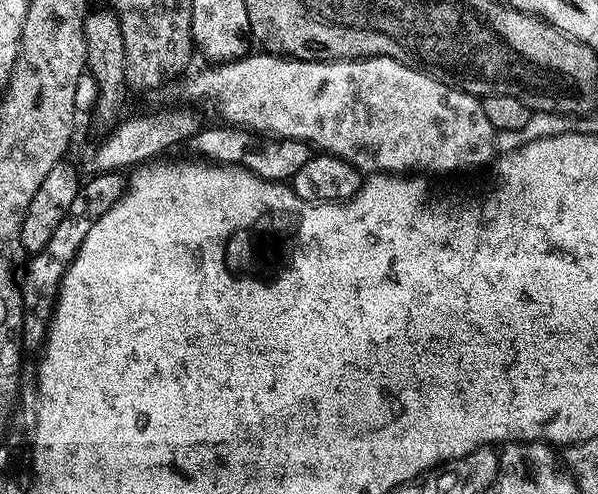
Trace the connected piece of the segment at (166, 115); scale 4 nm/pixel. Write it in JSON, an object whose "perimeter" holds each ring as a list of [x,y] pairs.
{"perimeter":[[[166,109],[154,113],[138,115],[127,120],[121,120],[116,128],[109,132],[104,143],[99,147],[96,157],[96,169],[101,172],[122,171],[124,167],[136,167],[145,164],[158,156],[166,149],[176,145],[179,141],[191,142],[200,132],[202,122],[188,109]]]}

